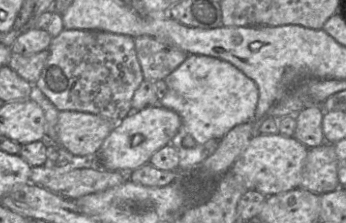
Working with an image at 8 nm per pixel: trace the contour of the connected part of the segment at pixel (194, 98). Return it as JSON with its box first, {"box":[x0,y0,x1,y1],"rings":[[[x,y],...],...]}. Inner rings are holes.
{"box":[158,54,259,173],"rings":[[[189,54],[188,57],[165,79],[167,92],[158,105],[175,111],[181,118],[181,126],[172,138],[170,145],[175,147],[179,155],[179,173],[195,173],[206,157],[203,144],[210,139],[222,139],[233,127],[252,122],[259,99],[256,83],[231,63],[206,55]],[[190,136],[195,141],[195,147],[184,147],[183,139]]]}

